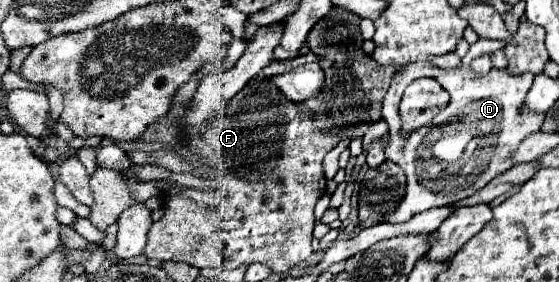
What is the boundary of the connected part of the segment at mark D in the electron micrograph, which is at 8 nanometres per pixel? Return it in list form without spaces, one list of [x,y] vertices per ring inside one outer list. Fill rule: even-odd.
[[[427,63],[401,65],[383,99],[382,114],[391,133],[391,143],[385,149],[385,157],[405,171],[407,191],[403,203],[399,203],[399,207],[387,215],[385,221],[405,223],[413,215],[423,213],[431,207],[467,199],[485,187],[491,179],[507,171],[511,167],[511,155],[517,145],[529,133],[535,133],[543,123],[543,115],[519,113],[519,107],[531,89],[531,83],[533,75],[509,75],[507,69],[491,69],[483,77],[471,77],[467,67],[445,71]],[[419,77],[437,79],[451,95],[451,101],[429,125],[417,129],[401,141],[399,104],[405,87]]]

